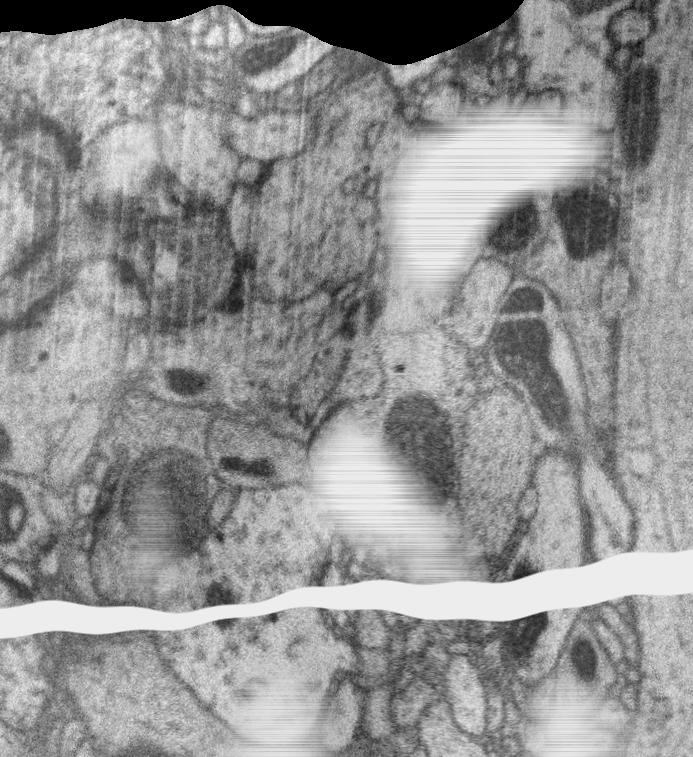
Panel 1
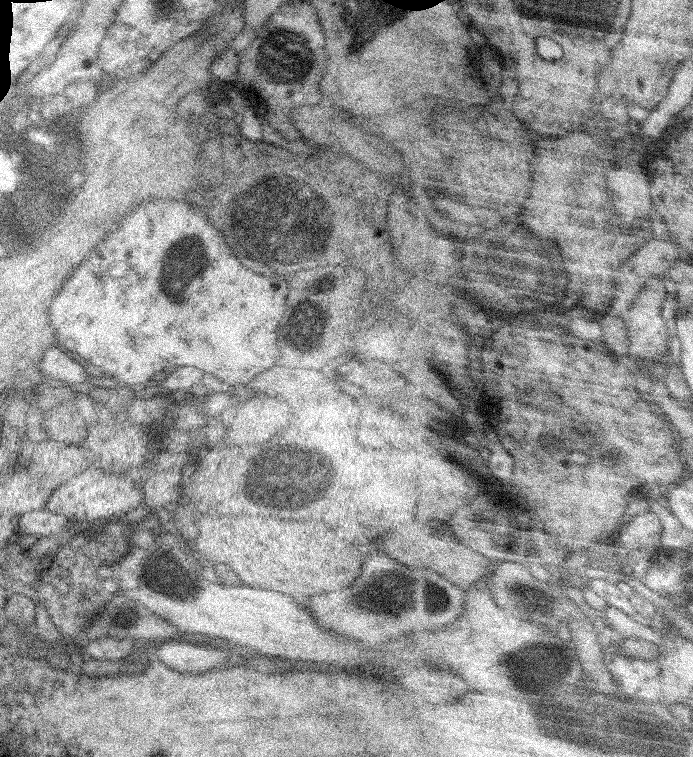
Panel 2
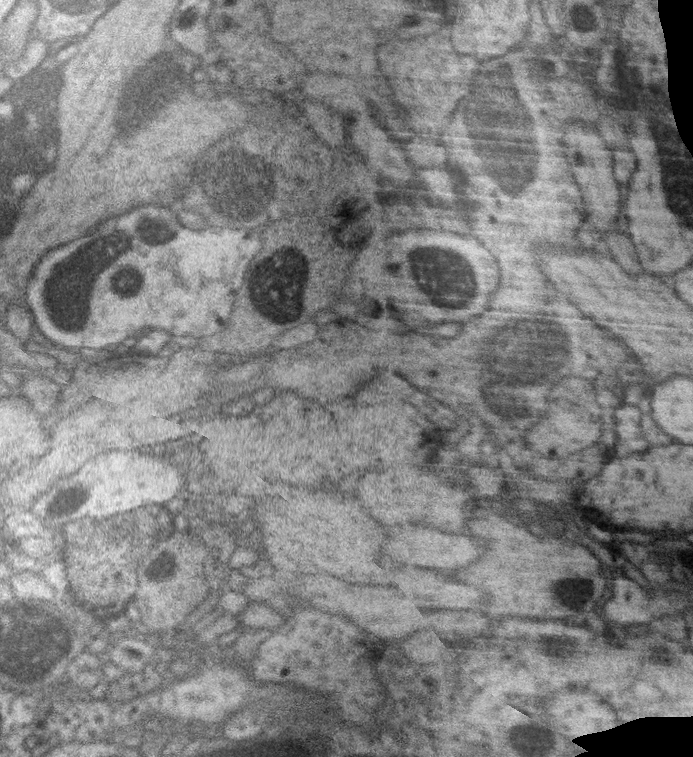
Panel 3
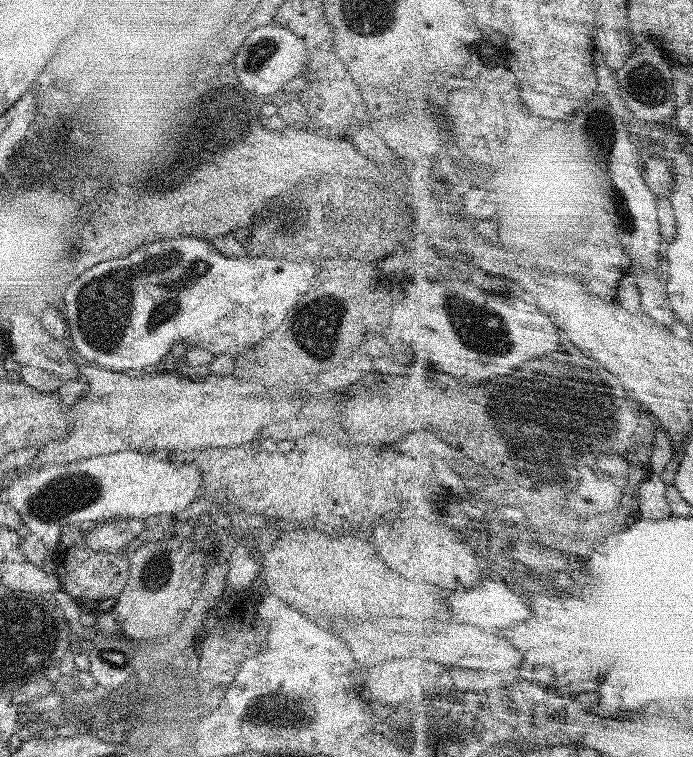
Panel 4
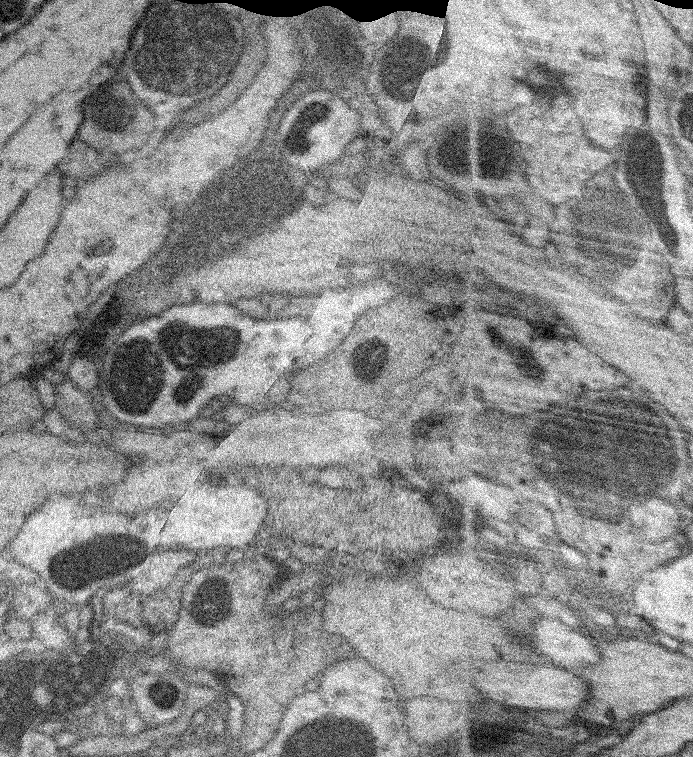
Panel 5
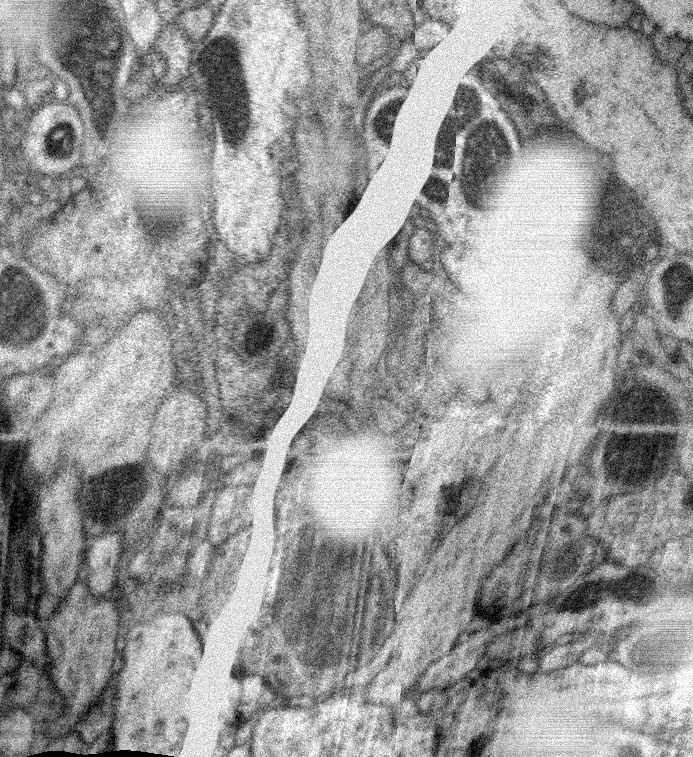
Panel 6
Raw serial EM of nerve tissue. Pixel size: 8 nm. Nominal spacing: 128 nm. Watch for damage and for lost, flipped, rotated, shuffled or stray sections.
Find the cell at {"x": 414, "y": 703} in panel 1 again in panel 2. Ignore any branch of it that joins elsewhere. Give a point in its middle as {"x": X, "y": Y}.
{"x": 65, "y": 425}

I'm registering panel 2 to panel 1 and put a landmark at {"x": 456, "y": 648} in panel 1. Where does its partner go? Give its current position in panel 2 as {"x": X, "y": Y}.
{"x": 132, "y": 494}

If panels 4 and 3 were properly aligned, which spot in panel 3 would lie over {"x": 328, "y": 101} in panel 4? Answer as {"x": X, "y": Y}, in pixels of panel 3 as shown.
{"x": 268, "y": 60}

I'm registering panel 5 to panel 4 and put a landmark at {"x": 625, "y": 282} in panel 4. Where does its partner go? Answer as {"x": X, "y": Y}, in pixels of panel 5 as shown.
{"x": 676, "y": 322}

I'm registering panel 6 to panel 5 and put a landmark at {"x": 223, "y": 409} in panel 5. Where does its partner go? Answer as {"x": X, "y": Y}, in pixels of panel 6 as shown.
{"x": 417, "y": 231}

